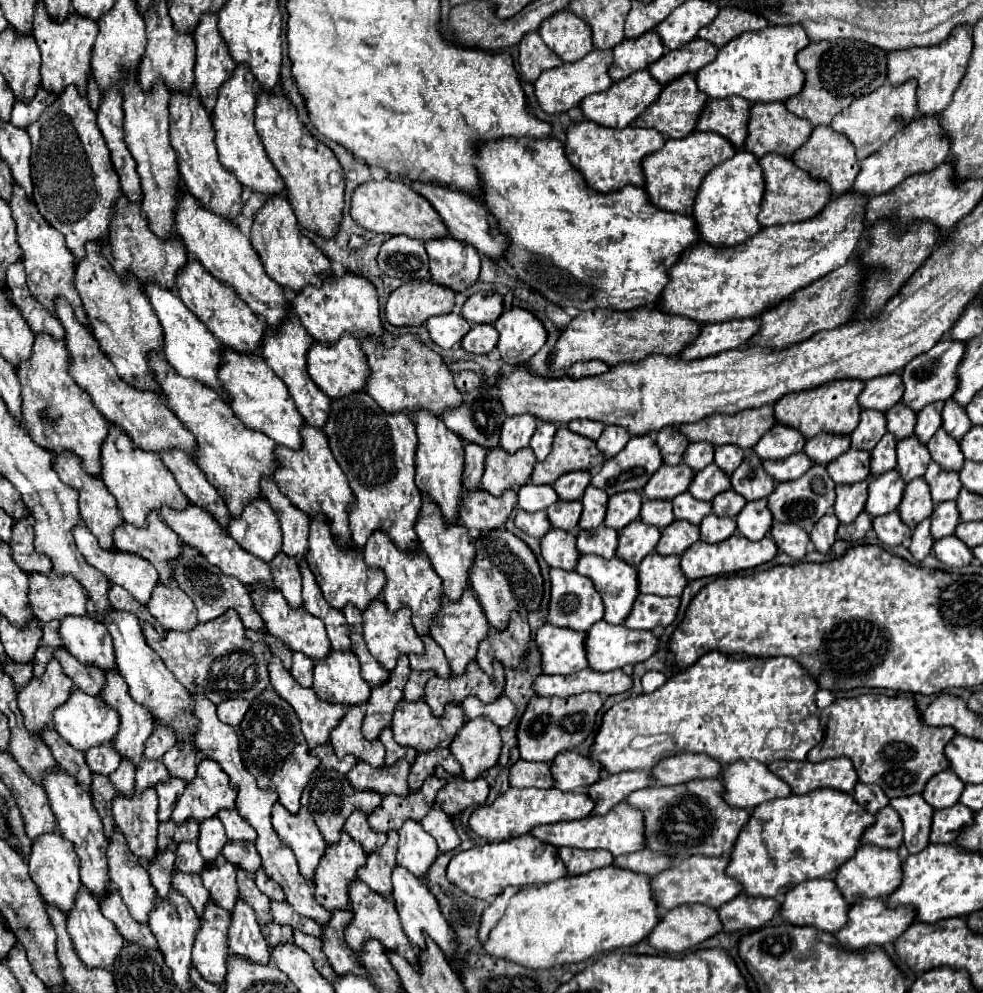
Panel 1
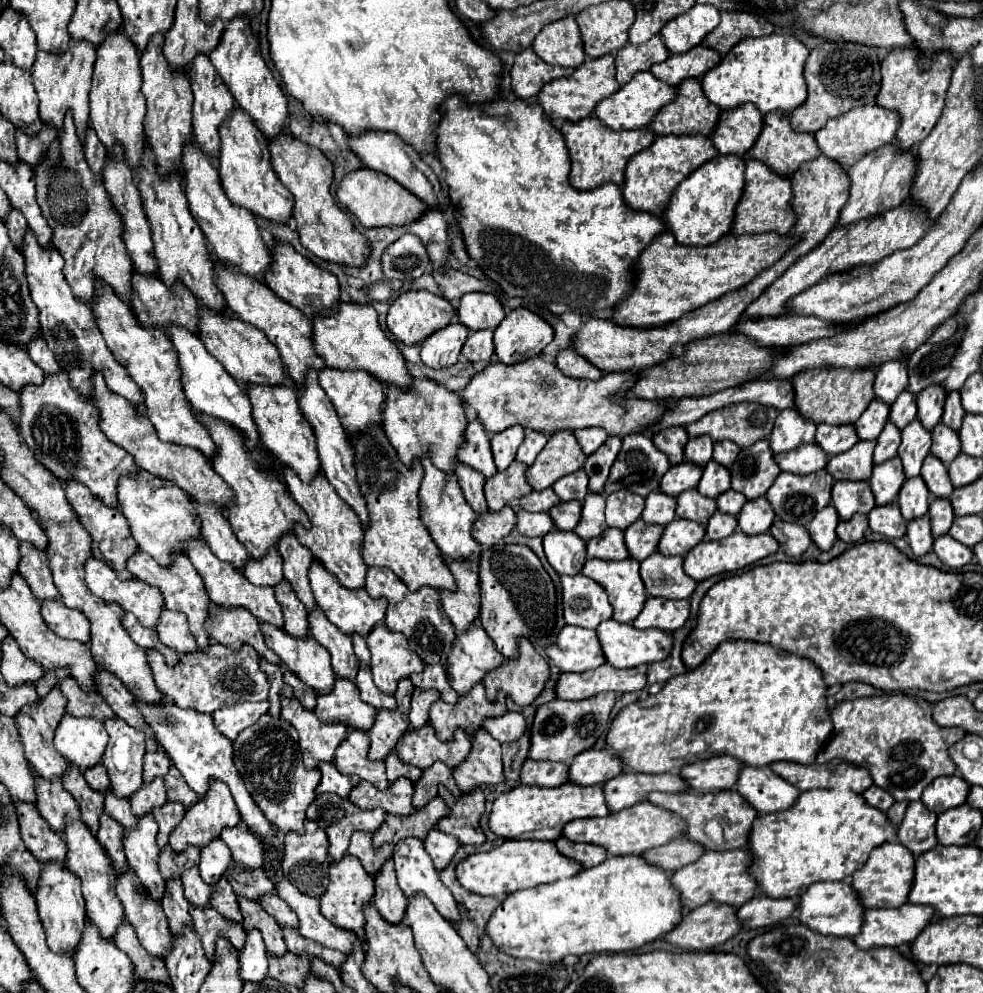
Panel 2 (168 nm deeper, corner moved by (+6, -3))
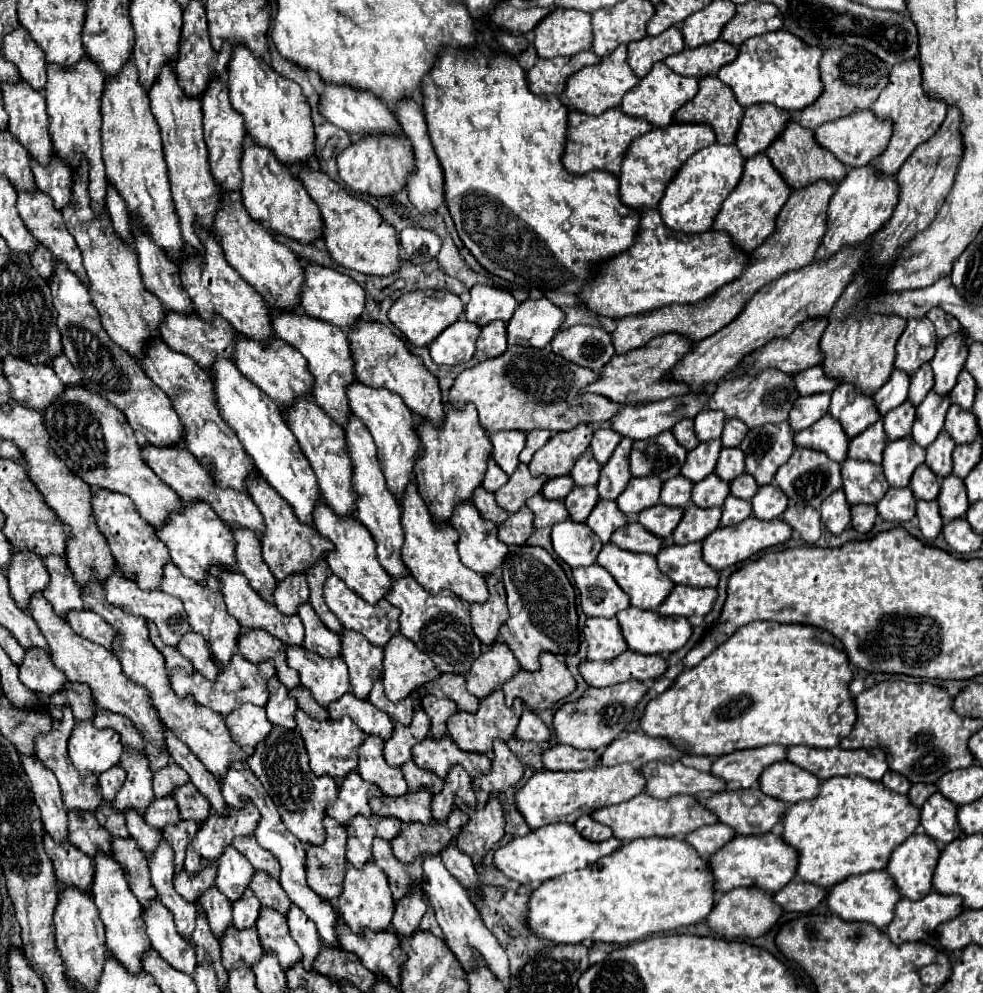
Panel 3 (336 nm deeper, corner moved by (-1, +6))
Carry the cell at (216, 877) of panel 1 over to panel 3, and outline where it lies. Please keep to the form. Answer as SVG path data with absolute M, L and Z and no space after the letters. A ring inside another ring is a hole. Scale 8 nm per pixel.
M245 890L241 898L233 902L233 926L235 928L251 928L255 926L255 916L259 916L259 900L251 890Z

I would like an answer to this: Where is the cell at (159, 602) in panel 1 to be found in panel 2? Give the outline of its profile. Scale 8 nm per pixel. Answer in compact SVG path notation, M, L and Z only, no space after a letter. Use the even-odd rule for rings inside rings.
M164 609L156 631L158 631L160 643L168 645L170 649L176 649L178 653L192 653L198 649L196 639L188 629L188 621L184 613Z

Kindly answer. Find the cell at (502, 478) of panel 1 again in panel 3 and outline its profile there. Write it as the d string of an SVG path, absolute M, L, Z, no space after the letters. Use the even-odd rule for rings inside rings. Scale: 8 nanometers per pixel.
M519 464L517 470L509 476L507 484L495 492L497 504L509 512L517 512L527 498L541 492L545 482L545 476L531 476L527 464Z

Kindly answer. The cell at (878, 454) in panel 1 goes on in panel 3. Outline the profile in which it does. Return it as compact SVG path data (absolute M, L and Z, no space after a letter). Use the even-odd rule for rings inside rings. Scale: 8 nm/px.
M903 402L895 410L887 412L887 416L883 416L887 440L893 442L893 440L901 440L901 438L909 436L913 420L915 420L915 408L909 402Z

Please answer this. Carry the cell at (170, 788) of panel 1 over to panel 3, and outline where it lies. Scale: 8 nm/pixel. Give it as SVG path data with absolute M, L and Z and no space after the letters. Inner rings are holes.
M179 820L179 824L165 826L165 832L167 832L167 842L175 852L175 868L179 870L183 868L183 848L187 846L187 840L195 836L197 824L193 820Z

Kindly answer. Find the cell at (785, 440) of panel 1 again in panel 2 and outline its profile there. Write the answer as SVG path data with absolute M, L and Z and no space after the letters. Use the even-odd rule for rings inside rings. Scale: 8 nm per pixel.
M796 407L784 409L776 417L776 425L770 435L770 447L774 453L792 451L798 445L814 441L814 431L816 431L814 421L804 419L804 415Z

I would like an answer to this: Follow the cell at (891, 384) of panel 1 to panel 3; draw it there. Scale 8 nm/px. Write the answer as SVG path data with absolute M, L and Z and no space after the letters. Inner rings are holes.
M909 320L905 332L901 334L897 346L895 346L895 370L903 370L907 376L913 376L925 362L929 362L935 356L937 348L937 336L933 324L923 320ZM919 334L925 334L929 338L921 338ZM929 342L929 346L927 346Z

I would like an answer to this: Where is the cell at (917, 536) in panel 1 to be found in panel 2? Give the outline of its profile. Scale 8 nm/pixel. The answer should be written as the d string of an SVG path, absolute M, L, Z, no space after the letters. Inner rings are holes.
M928 515L918 517L916 521L908 521L908 541L916 557L926 555L932 549L932 533L930 533L930 519Z

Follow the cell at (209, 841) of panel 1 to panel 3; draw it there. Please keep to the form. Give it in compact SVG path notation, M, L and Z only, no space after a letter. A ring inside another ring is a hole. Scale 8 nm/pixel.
M227 846L217 860L215 884L233 902L249 886L253 872L255 868L251 866L251 862L241 852L237 852L233 846Z

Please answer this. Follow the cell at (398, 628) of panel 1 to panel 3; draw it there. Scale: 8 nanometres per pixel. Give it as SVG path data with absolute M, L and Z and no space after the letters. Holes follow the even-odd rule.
M393 634L383 650L383 684L389 700L407 698L413 690L439 676L433 660L401 634Z

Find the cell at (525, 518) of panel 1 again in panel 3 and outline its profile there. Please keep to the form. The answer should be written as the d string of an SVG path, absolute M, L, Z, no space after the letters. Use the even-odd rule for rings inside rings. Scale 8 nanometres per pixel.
M541 494L531 496L531 500L527 500L527 508L535 514L535 526L543 528L543 526L553 526L557 522L563 522L569 518L565 506L561 500L545 500Z

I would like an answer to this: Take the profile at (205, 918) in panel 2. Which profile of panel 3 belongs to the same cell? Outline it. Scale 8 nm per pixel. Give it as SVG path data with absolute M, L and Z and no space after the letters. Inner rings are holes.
M229 926L219 938L219 944L221 944L221 962L225 968L231 968L231 964L239 960L251 966L263 954L263 946L259 944L255 928L237 930L235 926Z

